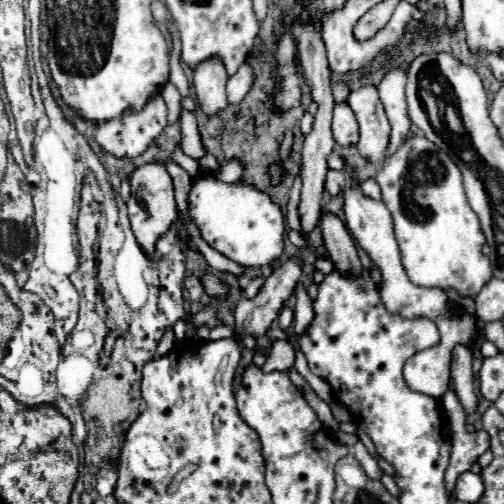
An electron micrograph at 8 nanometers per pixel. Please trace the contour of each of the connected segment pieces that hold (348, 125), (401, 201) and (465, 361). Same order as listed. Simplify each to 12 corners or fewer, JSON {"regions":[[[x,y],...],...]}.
{"regions":[[[335,104],[333,138],[339,146],[359,140],[349,104]],[[425,136],[375,180],[417,286],[493,278],[457,164]],[[467,344],[453,350],[451,376],[465,412],[475,412],[471,360]]]}

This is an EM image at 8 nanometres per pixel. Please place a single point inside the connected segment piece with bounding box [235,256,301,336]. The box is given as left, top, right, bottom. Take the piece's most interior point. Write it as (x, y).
(253, 316)

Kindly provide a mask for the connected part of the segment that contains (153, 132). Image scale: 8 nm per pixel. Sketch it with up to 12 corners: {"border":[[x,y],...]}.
{"border":[[157,94],[143,112],[99,124],[95,140],[115,158],[135,158],[167,126]]}

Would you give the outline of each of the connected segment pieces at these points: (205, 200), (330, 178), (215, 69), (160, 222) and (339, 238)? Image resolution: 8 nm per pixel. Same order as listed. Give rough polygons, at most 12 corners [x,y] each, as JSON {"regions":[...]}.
{"regions":[[[201,172],[189,212],[205,242],[241,266],[283,252],[279,206]],[[327,172],[325,190],[339,196],[345,186],[345,172]],[[219,60],[195,68],[199,110],[209,118],[227,108],[227,74]],[[163,164],[129,176],[131,230],[147,254],[179,216]],[[323,208],[325,248],[339,272],[361,272],[343,220]]]}

